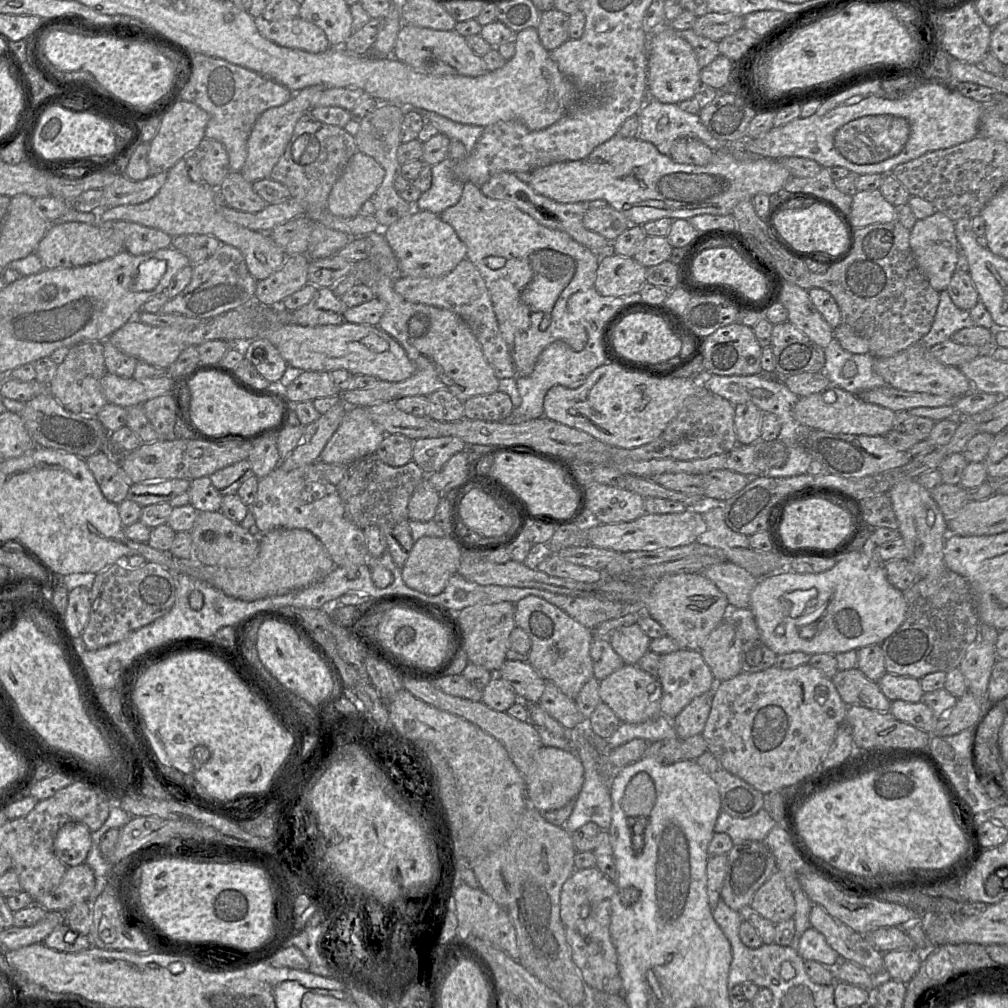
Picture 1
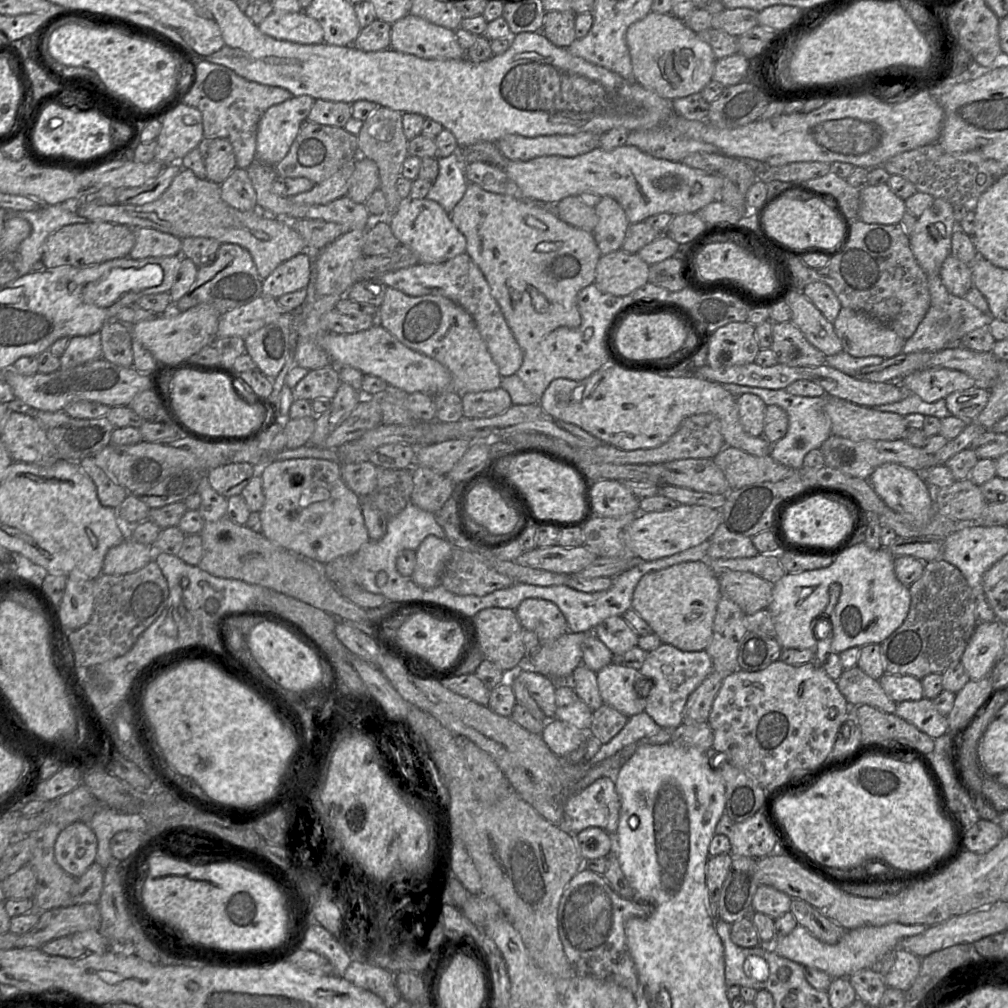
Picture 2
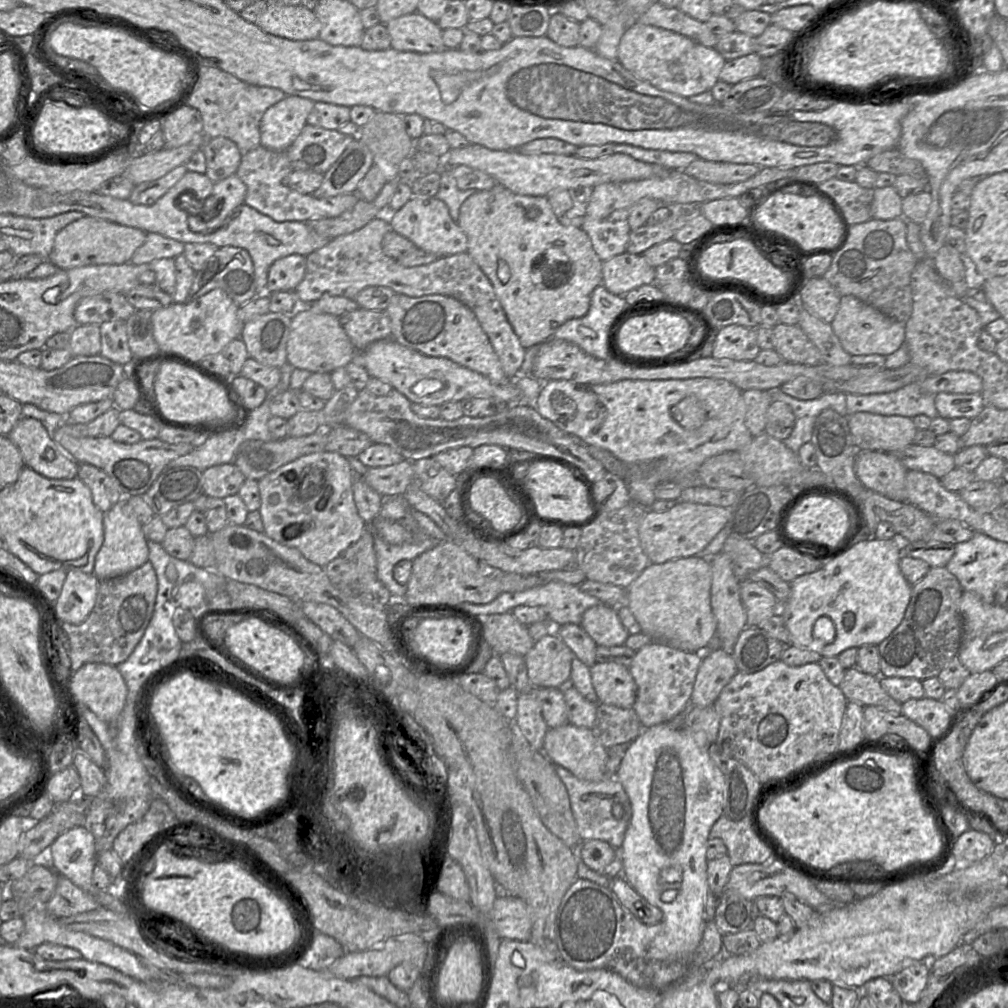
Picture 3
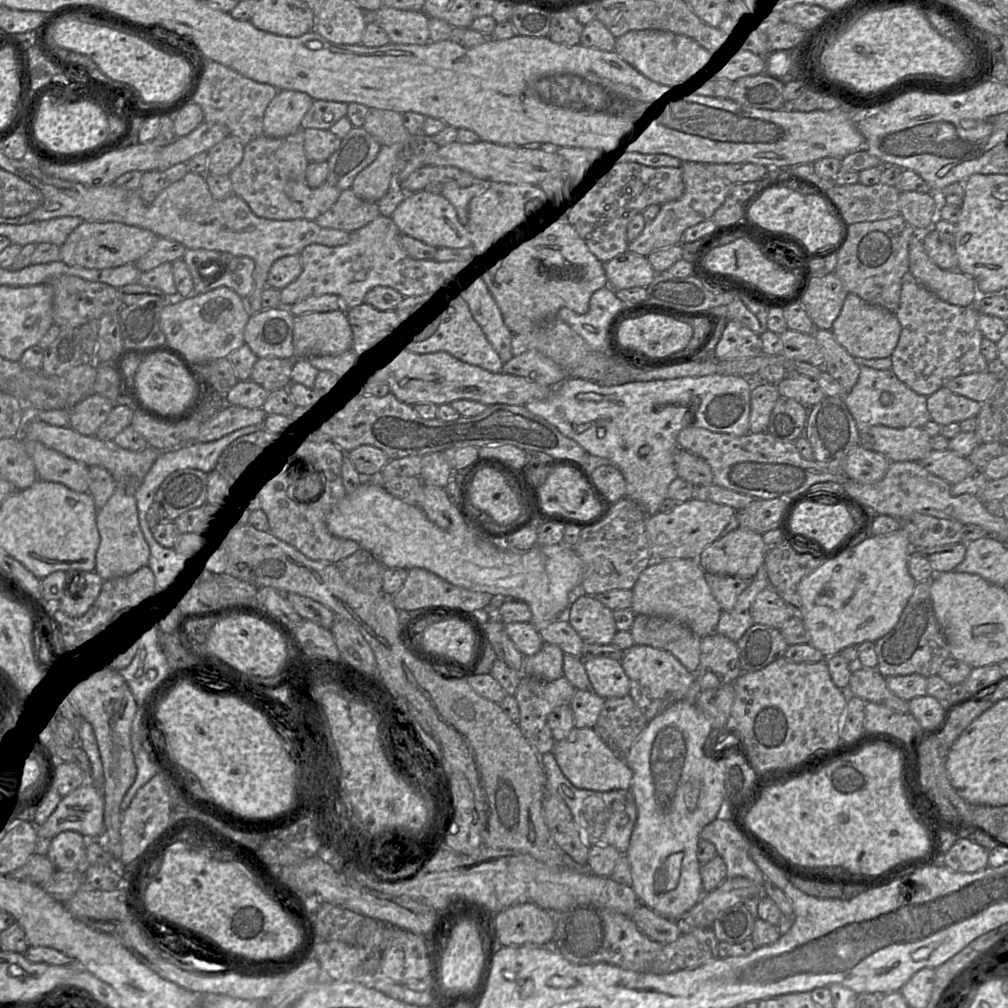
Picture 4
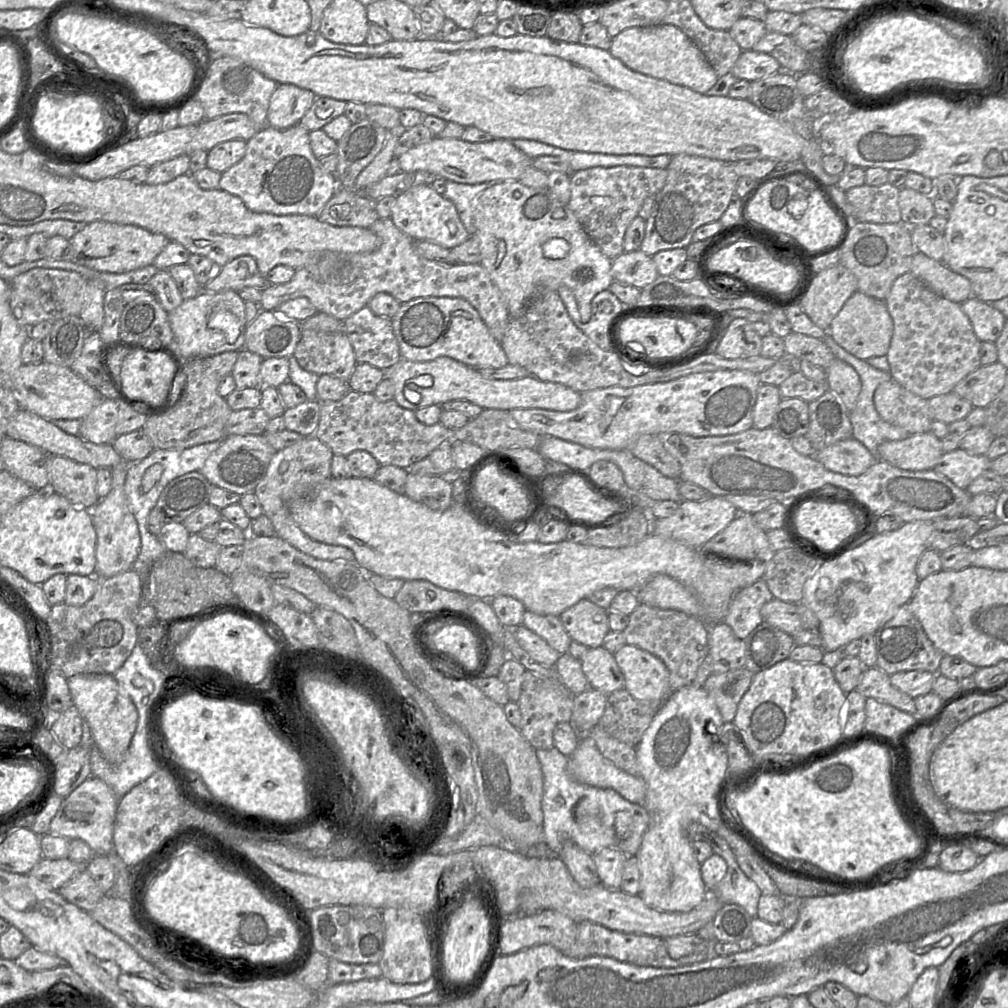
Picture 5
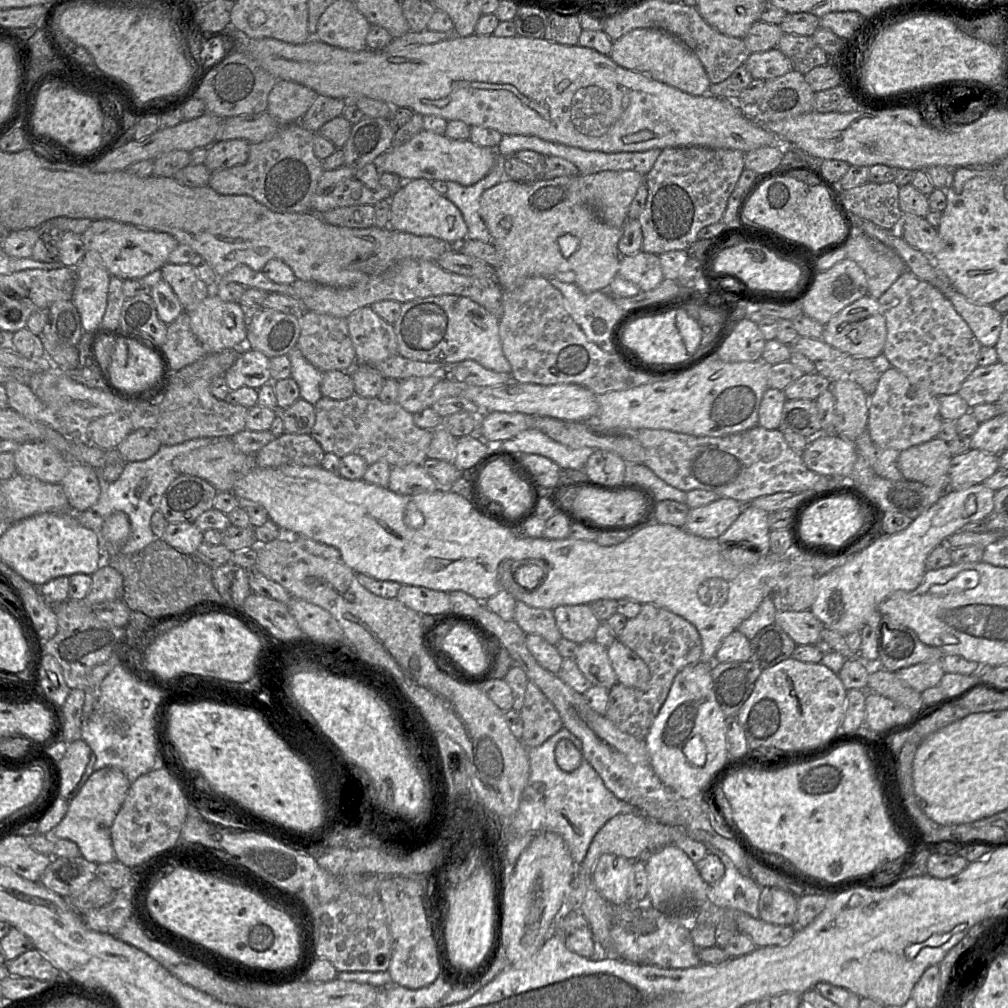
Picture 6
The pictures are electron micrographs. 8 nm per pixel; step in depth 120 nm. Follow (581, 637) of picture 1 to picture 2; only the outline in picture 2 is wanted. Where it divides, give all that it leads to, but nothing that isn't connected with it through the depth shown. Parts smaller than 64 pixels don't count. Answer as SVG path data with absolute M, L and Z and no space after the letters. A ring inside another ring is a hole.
M527 598L519 604L515 612L522 627L537 634L540 645L552 642L568 632L565 616L549 600Z

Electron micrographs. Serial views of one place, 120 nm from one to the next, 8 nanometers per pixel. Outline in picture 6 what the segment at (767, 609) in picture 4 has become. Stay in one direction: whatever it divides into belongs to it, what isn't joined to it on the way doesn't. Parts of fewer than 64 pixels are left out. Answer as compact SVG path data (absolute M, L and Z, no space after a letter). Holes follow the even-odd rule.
M777 611L775 624L781 627L797 645L815 645L821 640L823 623L810 611Z

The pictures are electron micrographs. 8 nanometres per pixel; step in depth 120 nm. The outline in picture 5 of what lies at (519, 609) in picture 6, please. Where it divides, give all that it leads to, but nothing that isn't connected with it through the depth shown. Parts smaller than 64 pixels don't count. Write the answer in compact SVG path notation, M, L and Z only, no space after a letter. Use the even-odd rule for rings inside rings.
M526 610L522 625L542 637L560 655L568 652L572 639L559 616L539 615Z

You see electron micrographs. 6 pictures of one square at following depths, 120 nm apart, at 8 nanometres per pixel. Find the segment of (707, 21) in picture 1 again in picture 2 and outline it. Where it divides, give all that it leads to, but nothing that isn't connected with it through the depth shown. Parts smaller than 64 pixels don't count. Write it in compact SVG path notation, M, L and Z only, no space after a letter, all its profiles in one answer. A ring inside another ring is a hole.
M749 8L724 9L712 14L711 27L740 36L758 25L758 12Z

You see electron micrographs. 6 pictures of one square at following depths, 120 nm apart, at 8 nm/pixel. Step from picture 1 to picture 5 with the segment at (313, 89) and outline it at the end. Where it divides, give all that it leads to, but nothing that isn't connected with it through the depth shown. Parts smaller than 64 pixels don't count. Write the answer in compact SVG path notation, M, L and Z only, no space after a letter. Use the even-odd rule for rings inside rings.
M278 84L267 111L267 125L286 129L297 124L313 104L316 94L294 84Z

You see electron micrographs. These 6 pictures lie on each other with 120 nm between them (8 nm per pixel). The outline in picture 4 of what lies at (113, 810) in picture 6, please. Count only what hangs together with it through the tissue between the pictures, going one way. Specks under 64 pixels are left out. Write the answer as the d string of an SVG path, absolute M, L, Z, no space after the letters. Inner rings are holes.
M86 782L62 797L53 813L40 826L37 835L49 842L63 831L75 831L88 840L102 840L104 799L99 785Z

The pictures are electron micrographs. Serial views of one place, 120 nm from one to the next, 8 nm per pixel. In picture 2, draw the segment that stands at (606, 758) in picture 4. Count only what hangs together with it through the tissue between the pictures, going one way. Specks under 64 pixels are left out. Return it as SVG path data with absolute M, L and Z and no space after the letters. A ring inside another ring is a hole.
M557 718L548 720L541 733L549 749L559 758L582 748L590 734Z

